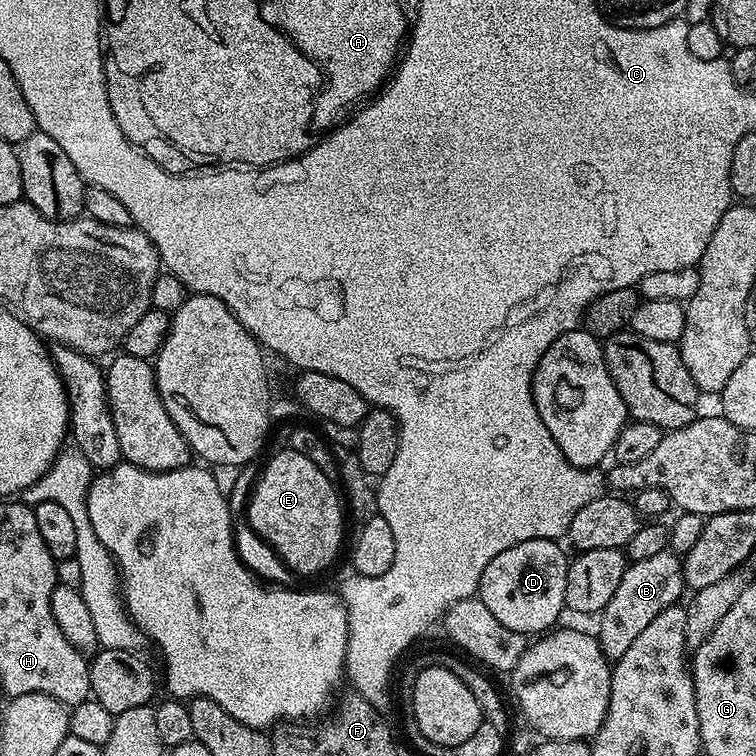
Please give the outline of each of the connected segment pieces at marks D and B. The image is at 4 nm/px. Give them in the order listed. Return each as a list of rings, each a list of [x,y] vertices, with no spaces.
[[[554,540],[518,542],[518,546],[502,550],[502,554],[482,570],[478,599],[490,614],[494,614],[494,618],[498,618],[498,622],[502,622],[502,626],[506,626],[506,630],[532,638],[555,629],[561,623],[560,615],[566,612],[566,574],[570,556],[560,546]]]
[[[669,550],[662,554],[654,554],[651,558],[642,558],[629,563],[626,574],[622,574],[622,582],[618,582],[618,590],[614,590],[614,598],[608,612],[616,628],[618,642],[622,642],[626,650],[634,643],[634,638],[650,626],[651,620],[662,610],[666,610],[686,592],[684,583],[684,561],[677,553]]]

